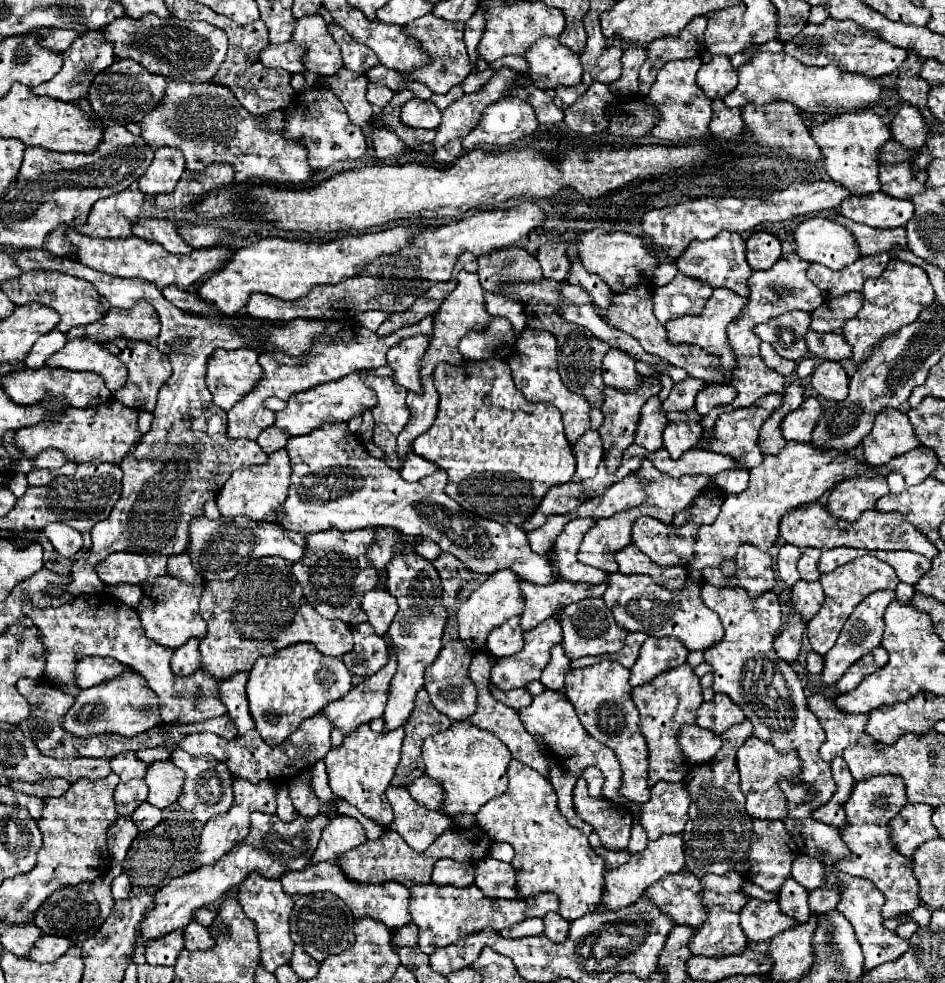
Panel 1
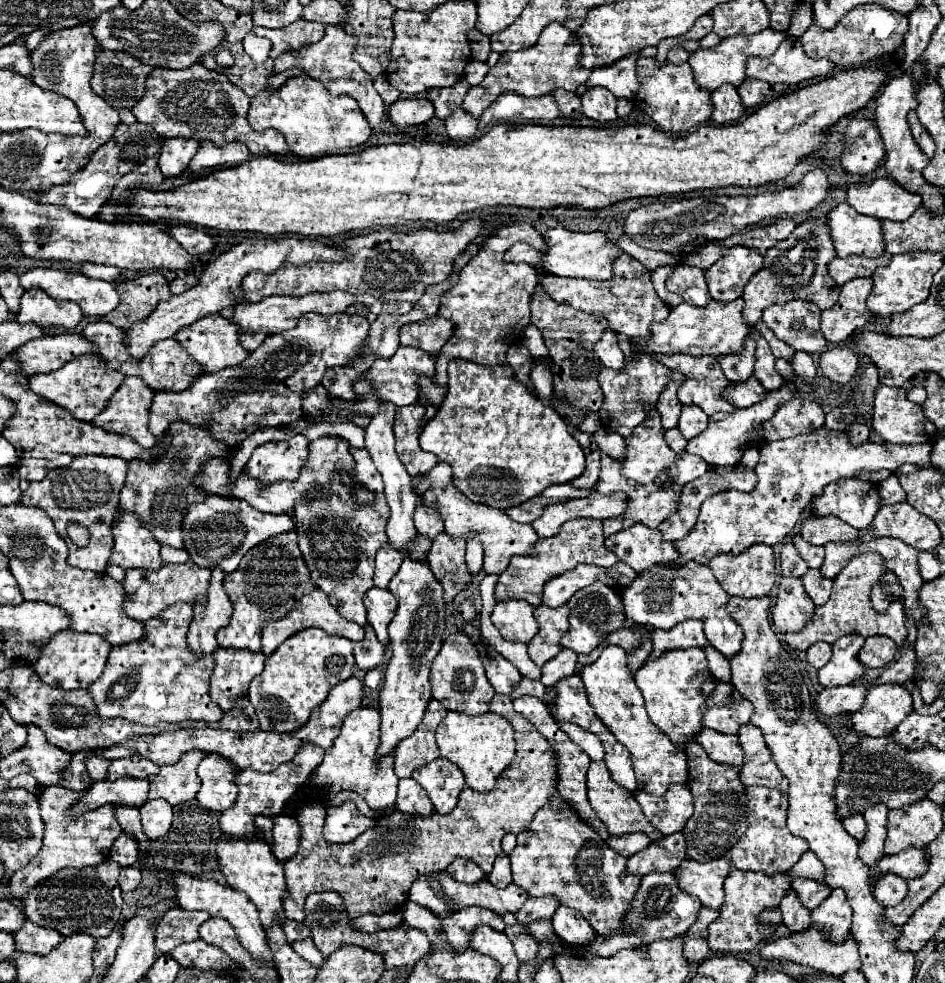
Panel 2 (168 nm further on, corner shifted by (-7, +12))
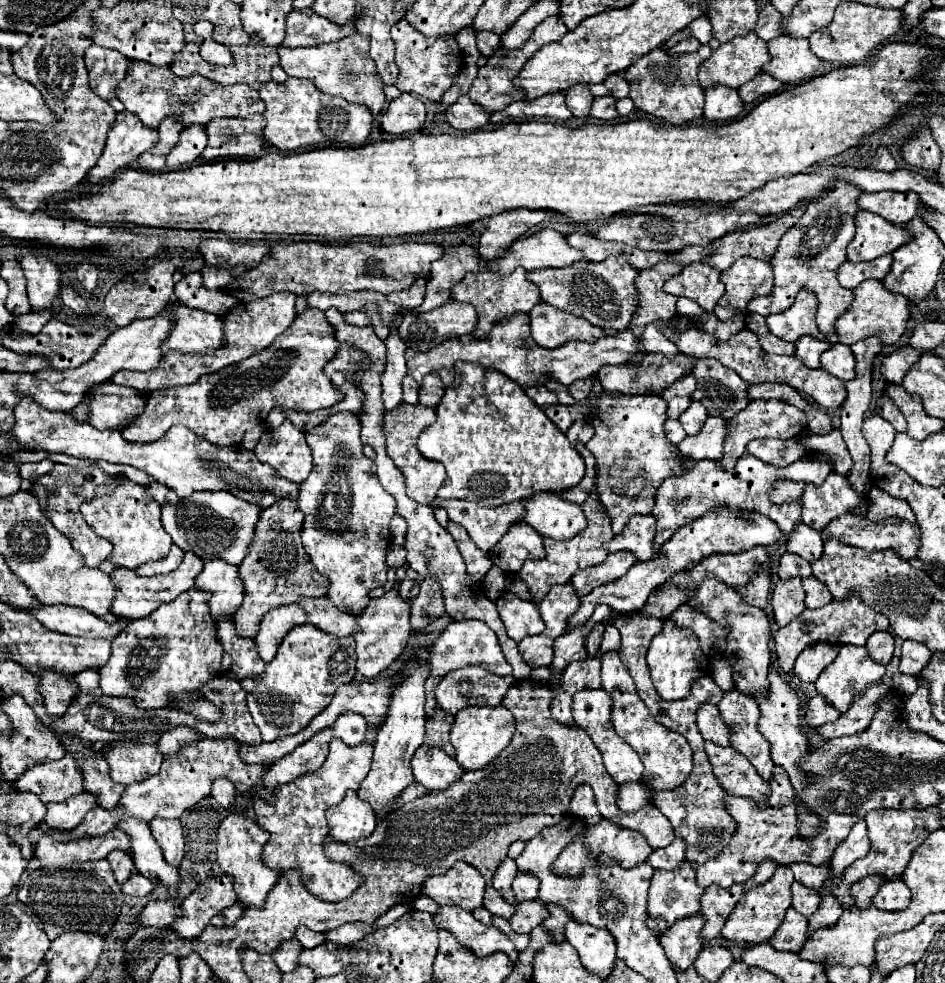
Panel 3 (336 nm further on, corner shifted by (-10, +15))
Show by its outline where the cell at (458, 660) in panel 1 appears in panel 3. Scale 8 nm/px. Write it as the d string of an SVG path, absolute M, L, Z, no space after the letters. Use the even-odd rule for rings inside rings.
M468 665L440 679L436 687L436 701L448 715L456 715L458 709L466 707L500 705L512 683L512 675L496 677L480 665Z

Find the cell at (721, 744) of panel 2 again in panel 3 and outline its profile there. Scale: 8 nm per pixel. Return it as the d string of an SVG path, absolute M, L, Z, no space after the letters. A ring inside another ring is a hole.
M710 741L706 743L706 755L718 783L728 795L748 797L760 809L766 805L770 785L756 773L756 769L752 769L752 763L744 755L740 755L732 747L712 745Z

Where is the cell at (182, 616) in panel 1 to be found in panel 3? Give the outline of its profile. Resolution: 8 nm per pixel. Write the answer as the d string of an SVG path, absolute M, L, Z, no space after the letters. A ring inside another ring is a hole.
M186 553L184 555L184 561L180 563L180 567L176 571L166 573L166 575L156 575L156 577L140 577L140 575L136 575L130 569L118 567L110 575L112 577L112 583L116 585L116 597L112 601L112 613L116 613L118 617L128 617L128 619L146 617L154 609L158 609L160 603L170 603L180 593L192 589L194 587L194 579L198 577L198 573L200 573L202 567L204 567L204 561L200 557L196 557L194 553Z

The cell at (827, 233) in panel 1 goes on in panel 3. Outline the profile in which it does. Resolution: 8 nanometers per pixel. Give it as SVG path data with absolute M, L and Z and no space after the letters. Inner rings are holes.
M860 211L856 215L856 237L848 245L848 261L872 261L894 253L908 241L912 241L912 233L908 233L908 229L892 225L874 213Z

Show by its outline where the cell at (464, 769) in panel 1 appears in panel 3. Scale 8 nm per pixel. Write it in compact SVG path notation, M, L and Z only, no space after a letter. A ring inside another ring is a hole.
M468 707L456 715L454 729L450 733L450 743L456 749L456 761L460 763L460 767L466 771L476 771L496 759L500 751L510 743L512 735L514 715L506 707Z

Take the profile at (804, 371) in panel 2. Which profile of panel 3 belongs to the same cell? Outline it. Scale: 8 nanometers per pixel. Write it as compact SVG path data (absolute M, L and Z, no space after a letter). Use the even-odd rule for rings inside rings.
M800 337L794 345L796 345L796 357L806 367L820 367L820 355L830 347L828 341L820 341L816 337Z

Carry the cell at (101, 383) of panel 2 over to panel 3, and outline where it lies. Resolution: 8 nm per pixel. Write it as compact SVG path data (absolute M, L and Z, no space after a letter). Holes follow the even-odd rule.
M112 381L94 385L86 397L90 401L88 423L92 423L96 429L122 431L132 419L144 413L146 407L146 399L140 395L140 391L116 385Z

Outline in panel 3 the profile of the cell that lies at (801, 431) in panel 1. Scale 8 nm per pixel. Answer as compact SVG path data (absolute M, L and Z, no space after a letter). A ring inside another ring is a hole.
M750 401L736 417L728 421L728 437L724 439L724 457L718 461L720 469L734 469L736 461L746 453L746 445L752 439L776 437L788 439L806 431L806 413L784 401Z

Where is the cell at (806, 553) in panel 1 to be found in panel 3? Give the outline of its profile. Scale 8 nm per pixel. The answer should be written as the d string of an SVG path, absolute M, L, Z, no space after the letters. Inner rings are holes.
M798 523L786 541L786 551L812 563L822 555L822 533Z

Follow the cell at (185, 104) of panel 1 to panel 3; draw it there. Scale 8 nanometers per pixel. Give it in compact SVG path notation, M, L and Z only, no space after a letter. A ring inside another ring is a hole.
M134 61L128 67L124 81L116 87L116 97L124 103L124 107L140 117L144 125L158 127L164 117L176 115L184 121L184 125L200 123L206 125L216 117L246 117L250 114L262 114L265 104L260 99L258 91L248 85L220 85L206 77L176 77L168 67L154 67L144 61Z

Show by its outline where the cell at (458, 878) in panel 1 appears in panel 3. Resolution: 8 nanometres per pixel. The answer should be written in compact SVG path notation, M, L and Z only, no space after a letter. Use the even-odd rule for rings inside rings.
M456 863L444 875L428 877L422 893L432 897L438 905L458 905L464 911L482 907L484 877L468 863Z

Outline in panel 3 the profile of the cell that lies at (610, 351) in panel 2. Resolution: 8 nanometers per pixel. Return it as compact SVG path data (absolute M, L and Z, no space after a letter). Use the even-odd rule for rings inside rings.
M542 301L532 307L530 325L534 341L546 349L560 347L566 341L596 341L604 337L602 329L588 325L588 321L584 321L582 317L564 313Z

